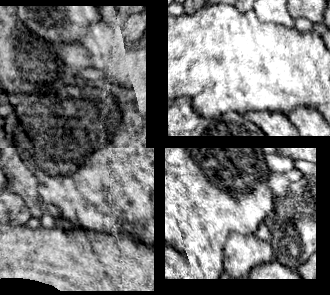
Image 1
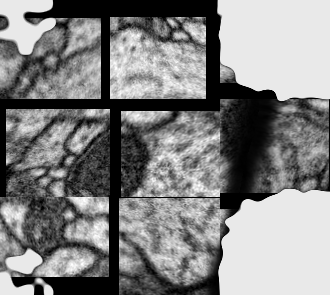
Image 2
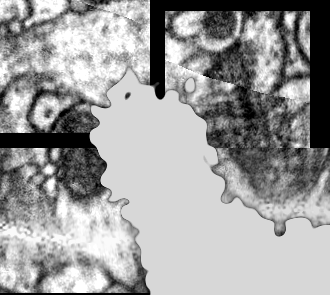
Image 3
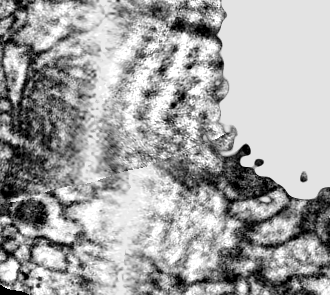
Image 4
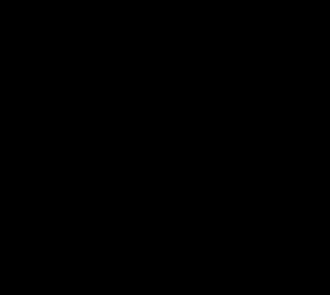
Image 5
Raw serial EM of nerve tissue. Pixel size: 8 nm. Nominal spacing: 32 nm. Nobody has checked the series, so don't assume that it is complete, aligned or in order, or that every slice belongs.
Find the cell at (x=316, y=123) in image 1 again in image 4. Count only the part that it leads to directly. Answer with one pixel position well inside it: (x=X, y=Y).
(x=277, y=228)

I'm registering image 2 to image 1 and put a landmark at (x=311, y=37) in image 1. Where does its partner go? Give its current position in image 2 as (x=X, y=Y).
(x=45, y=73)

